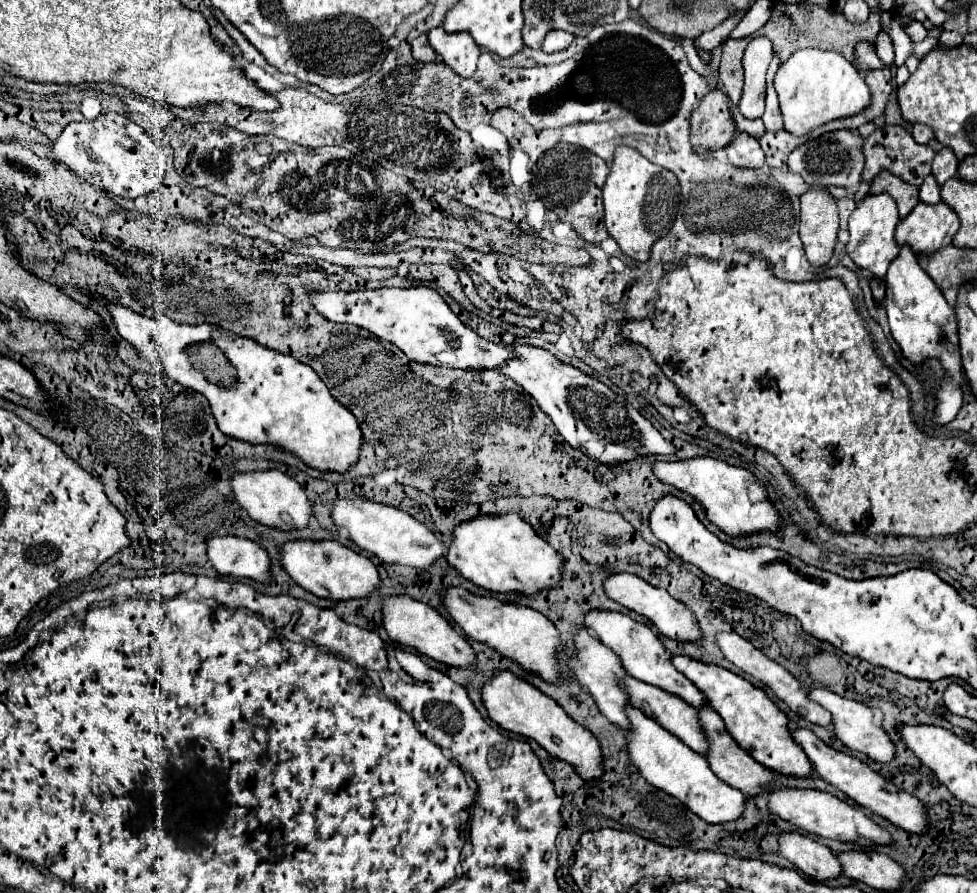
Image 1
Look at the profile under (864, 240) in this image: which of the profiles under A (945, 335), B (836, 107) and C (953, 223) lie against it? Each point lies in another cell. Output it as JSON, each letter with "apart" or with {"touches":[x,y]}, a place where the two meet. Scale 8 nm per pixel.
{"A":{"touches":[891,261]},"B":"apart","C":{"touches":[894,233]}}

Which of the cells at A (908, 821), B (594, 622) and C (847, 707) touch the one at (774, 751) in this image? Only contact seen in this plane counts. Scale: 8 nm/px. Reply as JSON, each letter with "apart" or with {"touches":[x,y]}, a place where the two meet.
{"A":{"touches":[801,749]},"B":{"touches":[688,679]},"C":"apart"}

